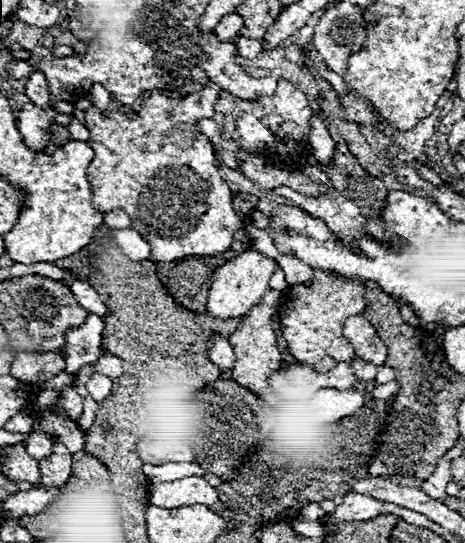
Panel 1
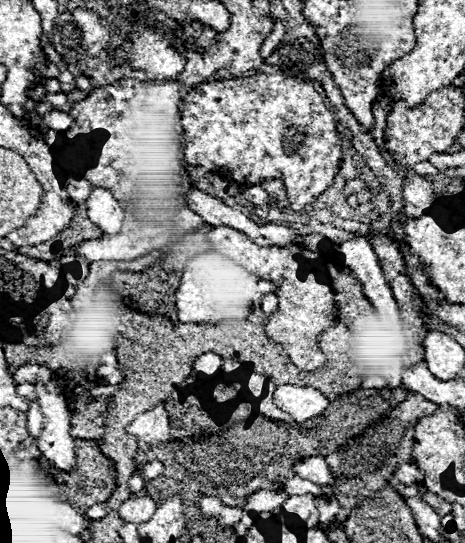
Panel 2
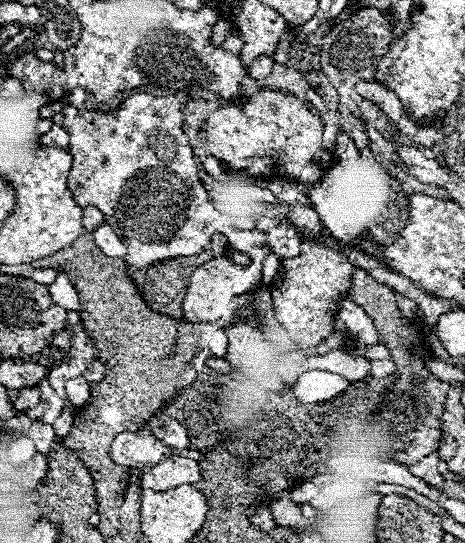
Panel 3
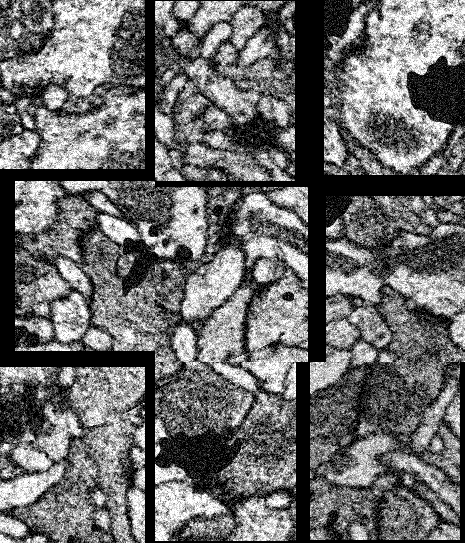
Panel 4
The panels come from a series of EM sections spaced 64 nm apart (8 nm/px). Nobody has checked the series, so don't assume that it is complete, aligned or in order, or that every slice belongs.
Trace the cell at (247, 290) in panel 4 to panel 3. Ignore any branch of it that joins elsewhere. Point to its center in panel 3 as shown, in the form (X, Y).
(248, 350)

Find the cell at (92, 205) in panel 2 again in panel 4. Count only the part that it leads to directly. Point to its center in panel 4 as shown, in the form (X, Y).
(118, 231)

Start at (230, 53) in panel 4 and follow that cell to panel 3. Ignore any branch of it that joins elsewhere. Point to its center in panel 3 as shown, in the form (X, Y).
(262, 66)

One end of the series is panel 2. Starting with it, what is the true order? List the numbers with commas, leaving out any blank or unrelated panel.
2, 3, 1, 4

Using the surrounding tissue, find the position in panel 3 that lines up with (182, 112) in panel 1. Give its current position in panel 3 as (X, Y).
(161, 114)

